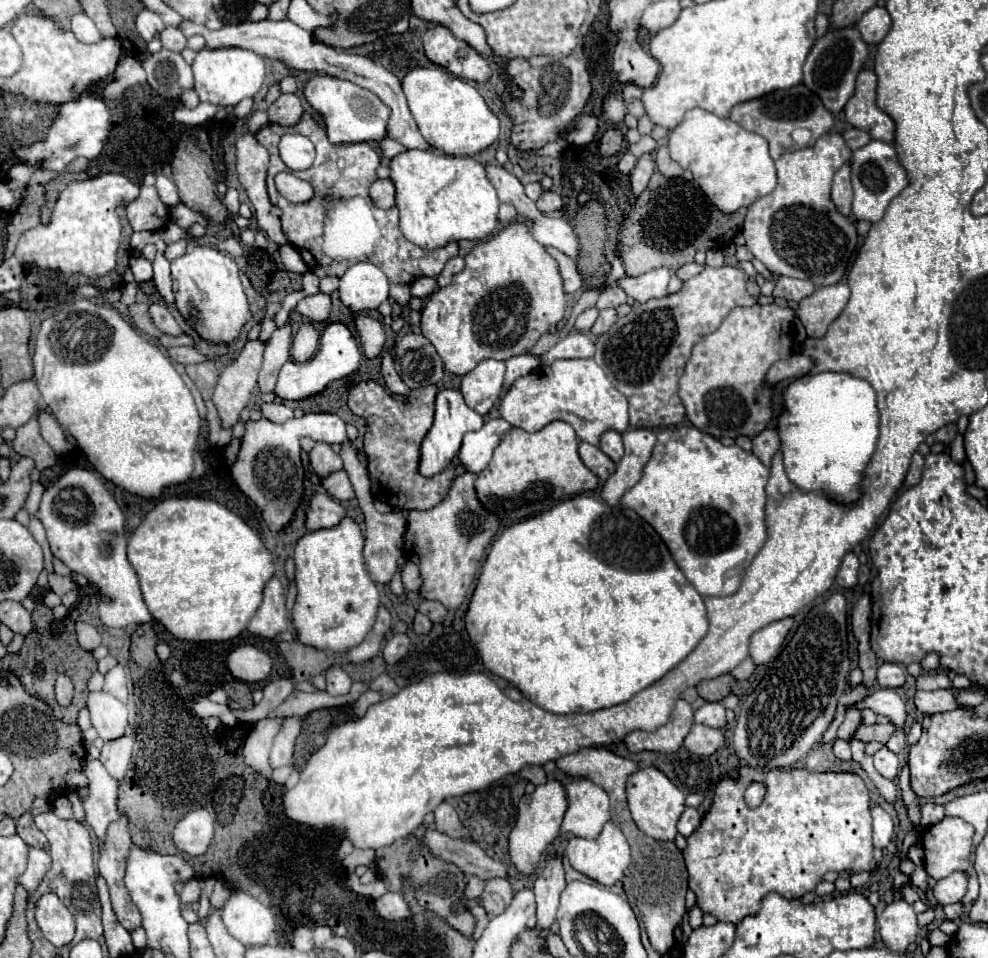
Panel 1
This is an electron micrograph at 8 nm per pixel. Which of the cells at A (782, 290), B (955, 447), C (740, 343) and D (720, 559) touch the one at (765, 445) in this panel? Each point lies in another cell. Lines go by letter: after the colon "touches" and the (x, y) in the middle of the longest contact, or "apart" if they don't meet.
A: apart
B: apart
C: touches (760, 431)
D: touches (759, 459)

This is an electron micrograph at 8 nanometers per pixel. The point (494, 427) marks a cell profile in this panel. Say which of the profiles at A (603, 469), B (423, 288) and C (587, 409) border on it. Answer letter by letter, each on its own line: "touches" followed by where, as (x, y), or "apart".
A: apart
B: apart
C: touches (505, 419)

